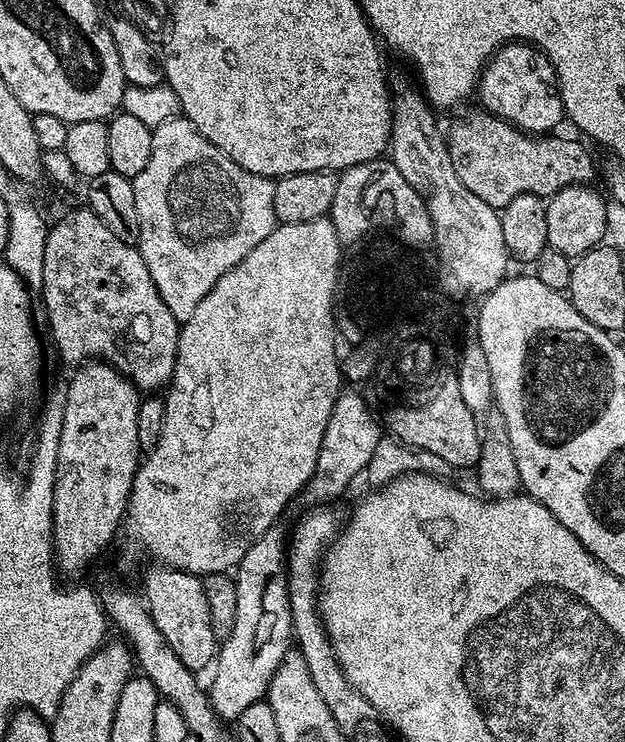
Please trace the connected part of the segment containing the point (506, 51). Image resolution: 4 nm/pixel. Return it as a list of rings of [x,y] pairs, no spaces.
[[[513,42],[505,44],[503,48],[493,52],[478,81],[478,97],[482,103],[483,111],[490,112],[499,120],[507,120],[513,128],[529,134],[548,134],[551,128],[556,128],[560,120],[565,119],[564,103],[556,83],[556,71],[548,57],[534,44],[527,42]]]

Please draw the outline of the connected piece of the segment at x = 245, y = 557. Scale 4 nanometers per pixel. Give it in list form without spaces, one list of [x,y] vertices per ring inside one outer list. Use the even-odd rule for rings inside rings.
[[[280,526],[266,530],[242,554],[234,569],[234,579],[238,590],[234,634],[219,645],[214,661],[216,673],[212,676],[212,685],[206,688],[208,703],[224,722],[234,722],[246,706],[254,706],[254,702],[267,697],[270,682],[294,640],[288,601],[288,545],[286,532]]]

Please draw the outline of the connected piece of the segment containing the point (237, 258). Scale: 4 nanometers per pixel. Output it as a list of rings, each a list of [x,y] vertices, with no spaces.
[[[187,118],[162,122],[152,129],[150,162],[142,174],[131,177],[134,186],[134,203],[138,206],[138,245],[150,276],[154,280],[162,302],[179,322],[194,314],[194,306],[210,294],[210,290],[231,268],[236,268],[262,238],[276,229],[274,214],[274,190],[276,180],[271,176],[259,176],[234,162],[218,146],[214,146]]]

